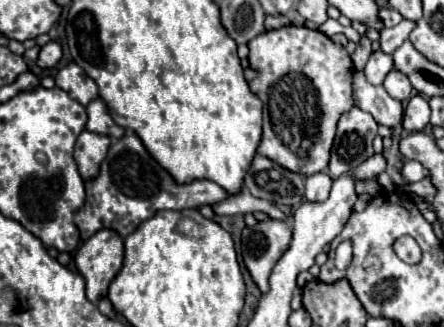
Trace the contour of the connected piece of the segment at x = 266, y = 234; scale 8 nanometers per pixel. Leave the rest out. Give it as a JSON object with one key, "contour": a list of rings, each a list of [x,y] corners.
{"contour":[[[261,221],[255,227],[243,229],[241,255],[243,263],[261,289],[261,293],[269,291],[269,275],[281,255],[287,251],[291,243],[291,225],[287,221]]]}

